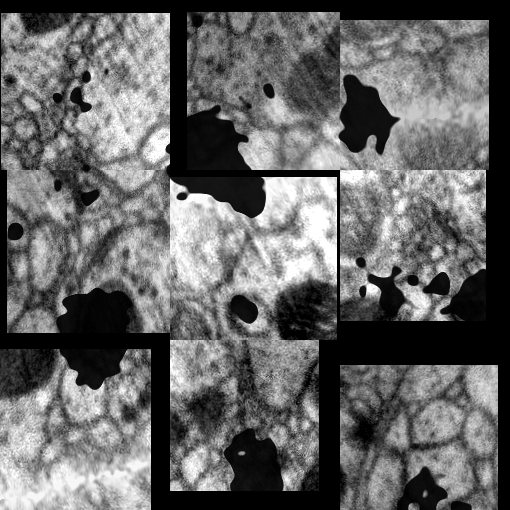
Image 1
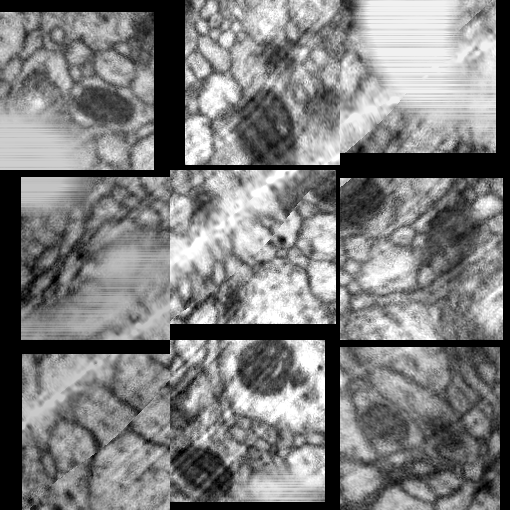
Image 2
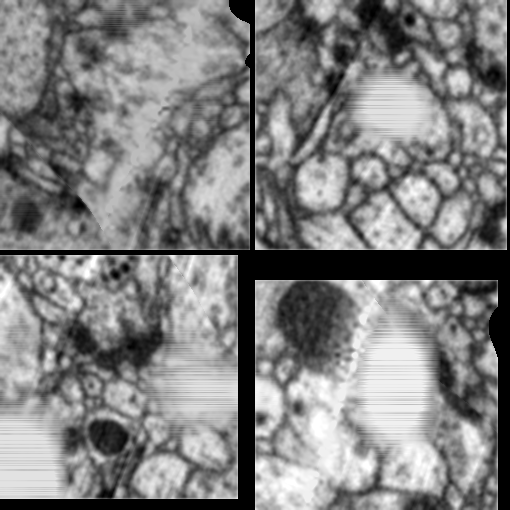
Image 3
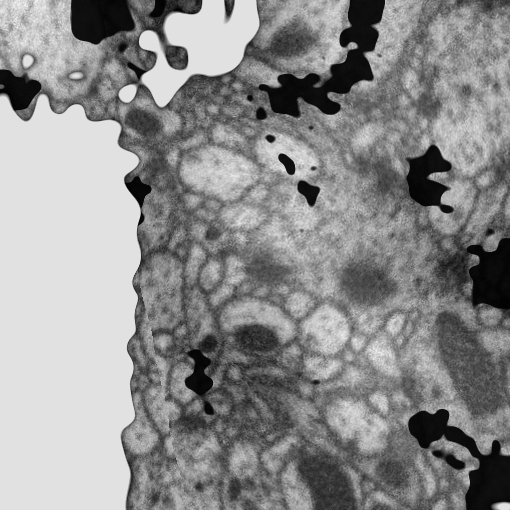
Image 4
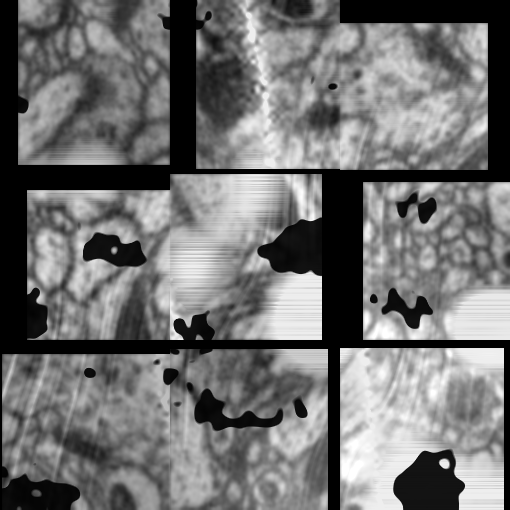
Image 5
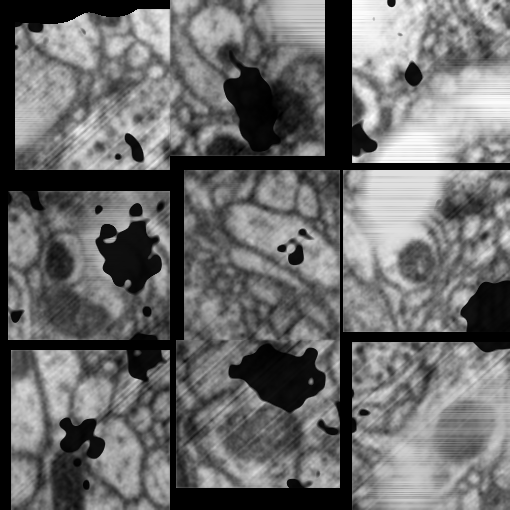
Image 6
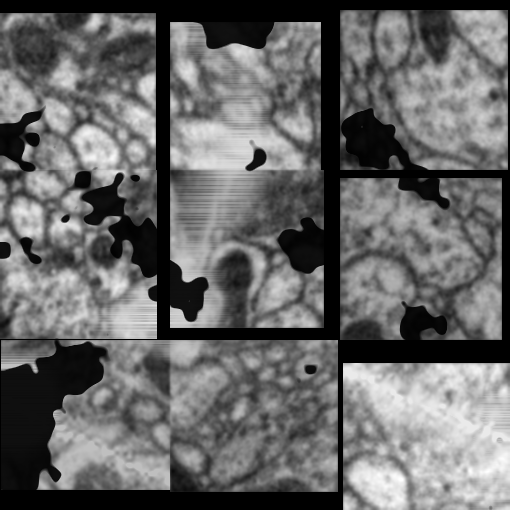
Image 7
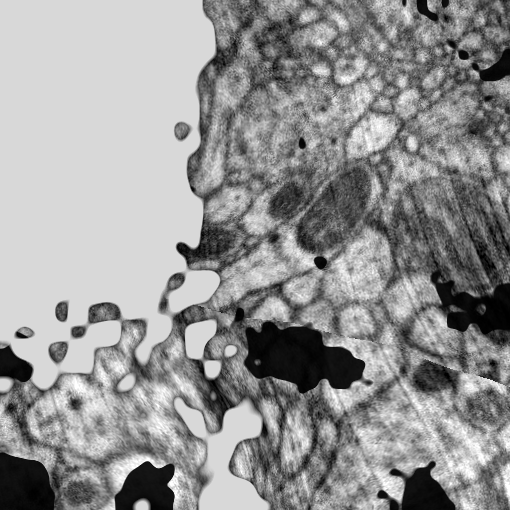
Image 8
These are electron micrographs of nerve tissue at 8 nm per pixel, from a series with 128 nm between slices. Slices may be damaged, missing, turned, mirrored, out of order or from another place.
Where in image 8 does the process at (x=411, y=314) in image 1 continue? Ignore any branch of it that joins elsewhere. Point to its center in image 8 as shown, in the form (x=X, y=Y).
(x=227, y=205)

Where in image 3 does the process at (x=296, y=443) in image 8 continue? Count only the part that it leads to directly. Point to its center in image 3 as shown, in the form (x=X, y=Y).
(x=419, y=198)

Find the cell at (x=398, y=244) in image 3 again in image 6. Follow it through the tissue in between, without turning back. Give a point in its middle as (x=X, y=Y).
(x=113, y=453)

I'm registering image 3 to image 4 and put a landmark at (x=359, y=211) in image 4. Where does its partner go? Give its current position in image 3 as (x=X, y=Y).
(x=54, y=239)

